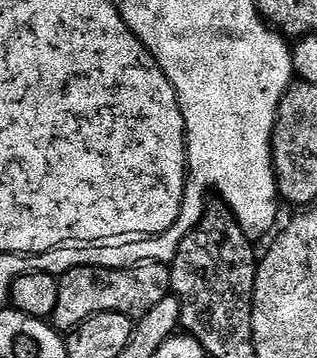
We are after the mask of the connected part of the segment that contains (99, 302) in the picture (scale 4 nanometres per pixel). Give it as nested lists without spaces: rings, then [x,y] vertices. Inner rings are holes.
[[[159,261],[130,265],[127,269],[108,269],[98,265],[69,269],[59,277],[59,300],[55,303],[51,324],[58,333],[64,335],[79,327],[79,323],[91,315],[99,315],[103,311],[122,313],[134,319],[141,317],[170,296],[173,284],[169,270],[168,264]]]

